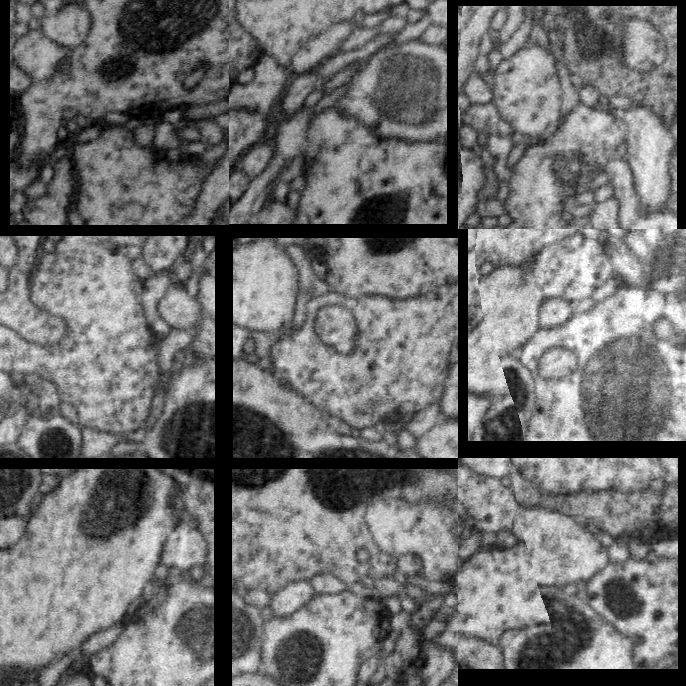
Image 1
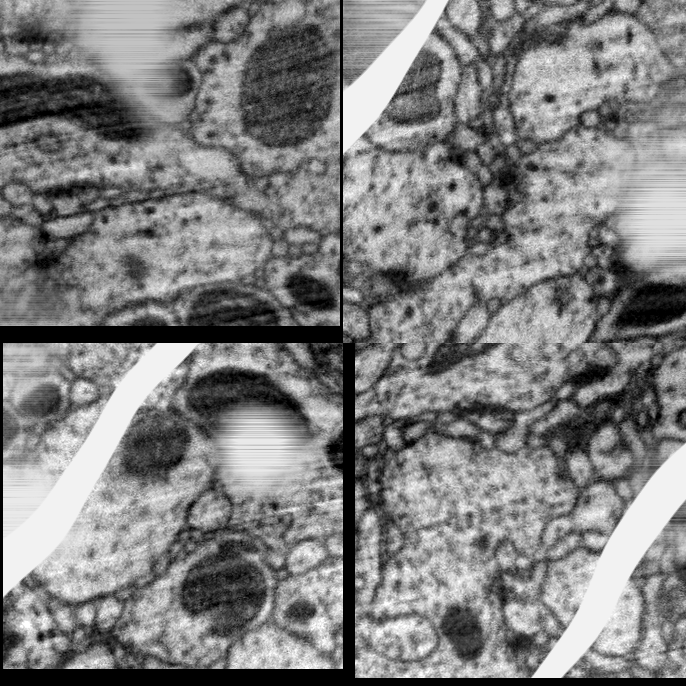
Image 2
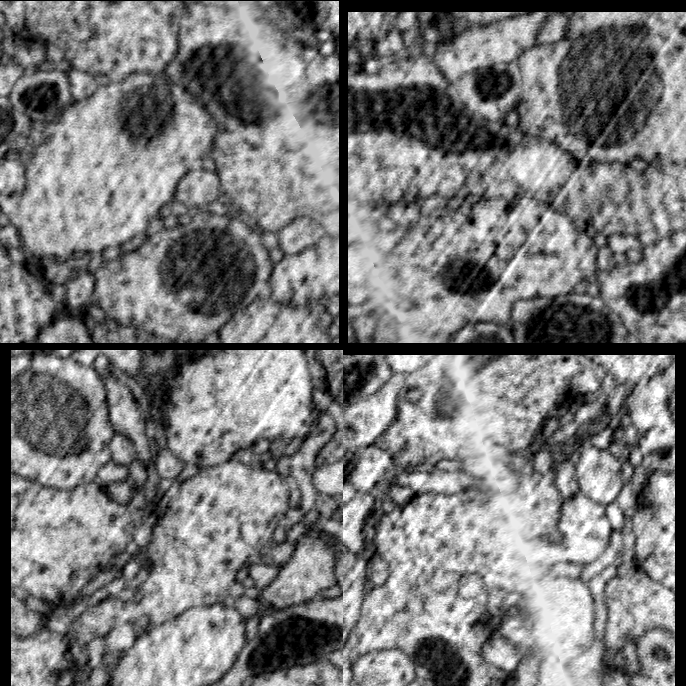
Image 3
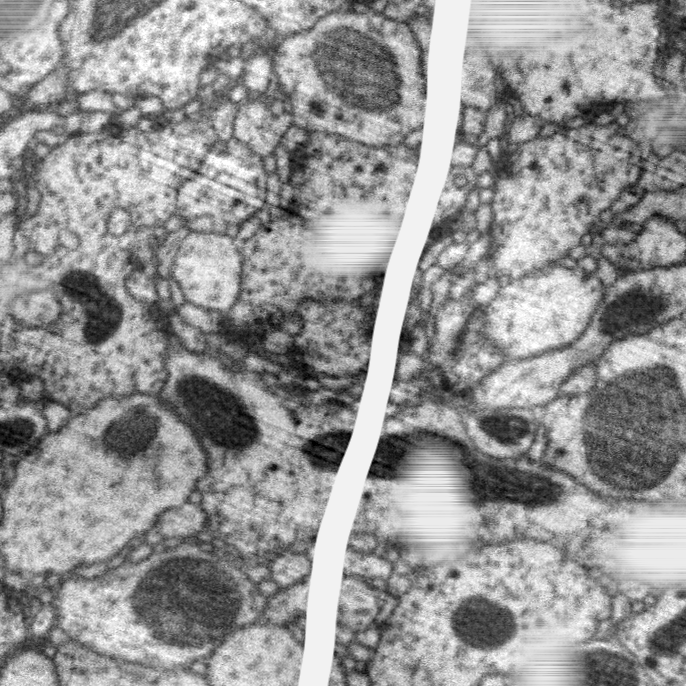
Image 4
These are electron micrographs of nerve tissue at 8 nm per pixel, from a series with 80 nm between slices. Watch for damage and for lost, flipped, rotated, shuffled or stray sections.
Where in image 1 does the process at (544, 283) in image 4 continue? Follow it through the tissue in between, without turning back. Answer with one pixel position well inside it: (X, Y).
(500, 314)

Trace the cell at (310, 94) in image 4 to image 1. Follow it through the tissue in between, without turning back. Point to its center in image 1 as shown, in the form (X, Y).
(403, 92)

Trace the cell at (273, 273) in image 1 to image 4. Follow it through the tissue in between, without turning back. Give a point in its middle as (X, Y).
(208, 266)

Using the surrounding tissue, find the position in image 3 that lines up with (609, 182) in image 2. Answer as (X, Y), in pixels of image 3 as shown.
(265, 516)

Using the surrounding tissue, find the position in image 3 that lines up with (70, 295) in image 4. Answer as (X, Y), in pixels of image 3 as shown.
(415, 660)

